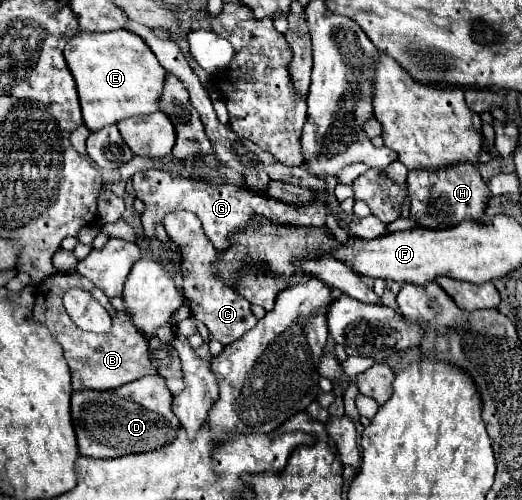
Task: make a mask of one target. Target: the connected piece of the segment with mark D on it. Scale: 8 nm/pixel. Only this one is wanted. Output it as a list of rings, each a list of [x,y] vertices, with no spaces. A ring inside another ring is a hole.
[[[160,375],[142,377],[110,391],[76,391],[72,395],[72,421],[80,453],[98,459],[166,447],[180,429],[180,421],[172,413],[172,393]]]

